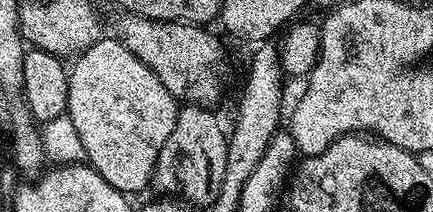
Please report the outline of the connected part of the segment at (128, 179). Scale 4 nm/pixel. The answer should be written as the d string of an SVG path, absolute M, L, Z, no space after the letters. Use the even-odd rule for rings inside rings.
M113 36L100 37L88 50L82 51L74 62L75 67L72 65L67 75L67 114L81 135L81 144L85 144L87 162L106 182L113 184L113 188L134 196L138 190L152 185L157 156L165 140L169 140L169 132L173 132L173 124L179 115L177 100L165 88L165 84L157 80L155 73Z

